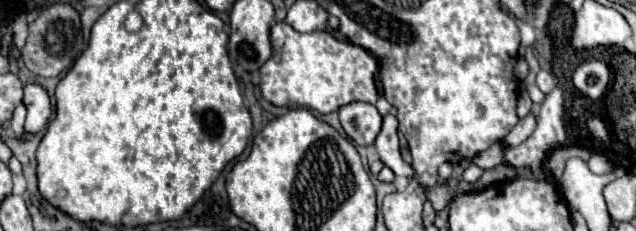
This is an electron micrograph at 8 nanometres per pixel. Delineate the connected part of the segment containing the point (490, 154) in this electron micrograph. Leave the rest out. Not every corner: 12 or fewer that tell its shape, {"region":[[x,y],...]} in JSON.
{"region":[[492,144],[472,160],[490,170],[504,164],[504,146]]}

